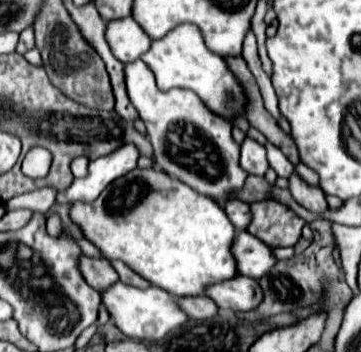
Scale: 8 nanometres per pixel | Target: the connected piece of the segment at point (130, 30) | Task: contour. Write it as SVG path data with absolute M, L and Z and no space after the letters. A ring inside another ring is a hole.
M132 17L110 21L106 27L106 41L112 53L124 65L140 59L152 43L152 39L142 31L142 27Z

